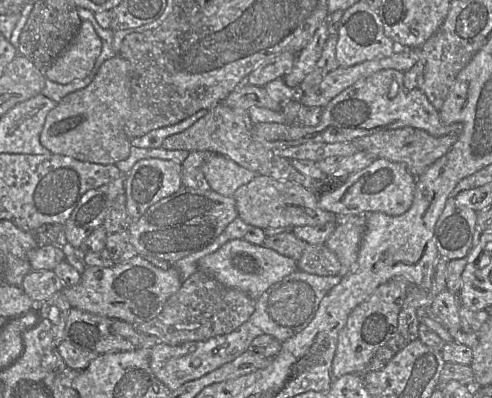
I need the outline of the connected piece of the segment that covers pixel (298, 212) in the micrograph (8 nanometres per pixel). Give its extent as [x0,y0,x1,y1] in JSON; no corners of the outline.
[232,175,339,229]

